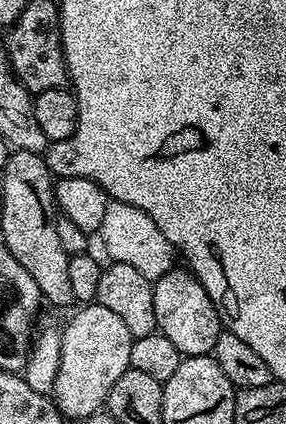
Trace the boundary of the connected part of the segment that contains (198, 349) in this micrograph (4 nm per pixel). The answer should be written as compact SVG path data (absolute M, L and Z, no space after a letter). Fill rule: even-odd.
M174 268L168 270L158 282L153 283L153 311L157 321L157 330L175 348L179 348L182 356L212 355L215 340L223 332L221 318L217 315L211 296L207 296L207 288L188 269Z

